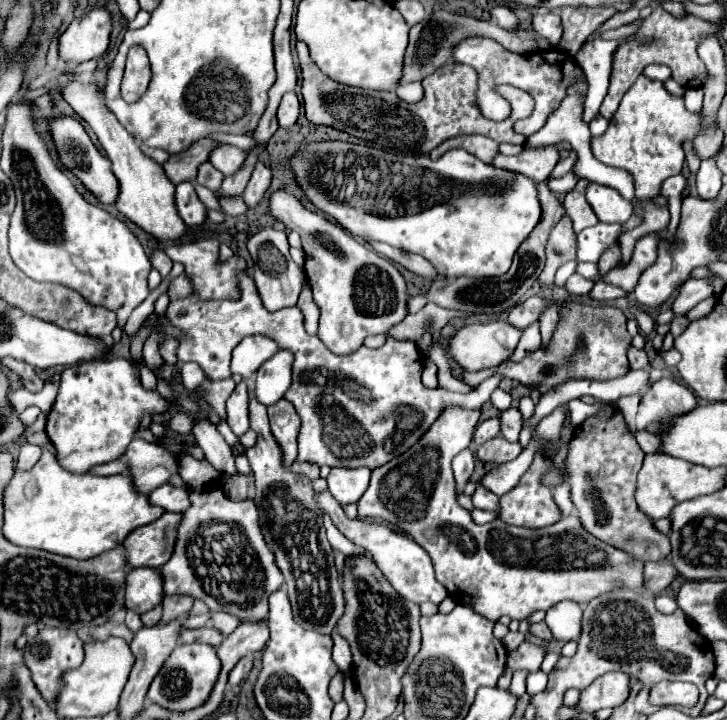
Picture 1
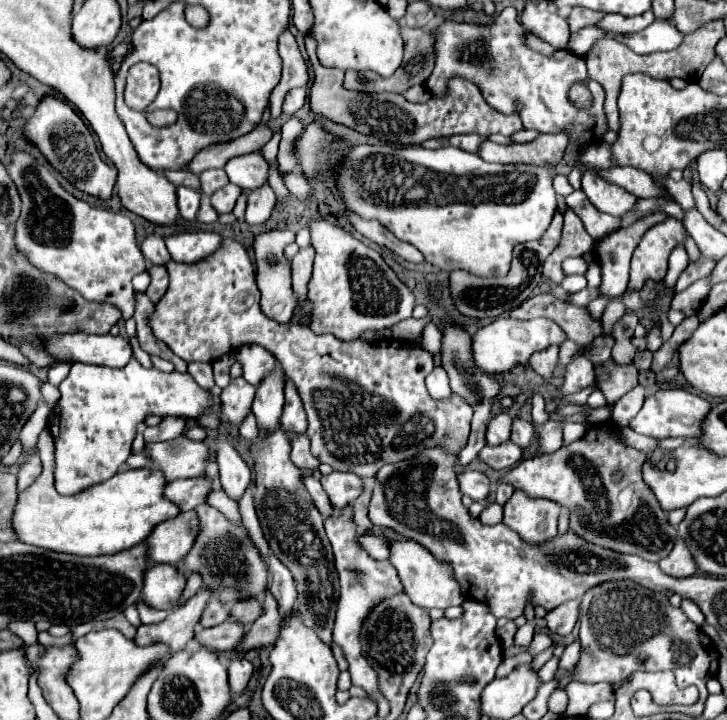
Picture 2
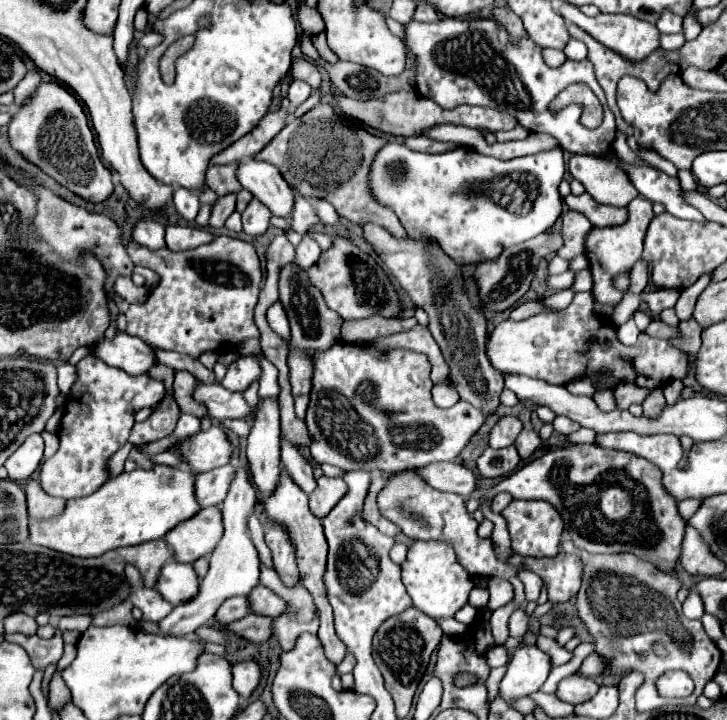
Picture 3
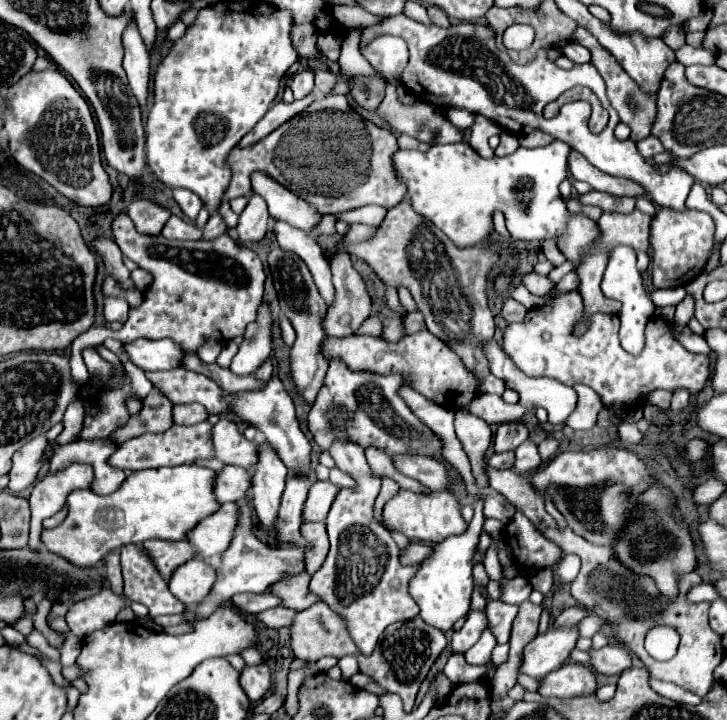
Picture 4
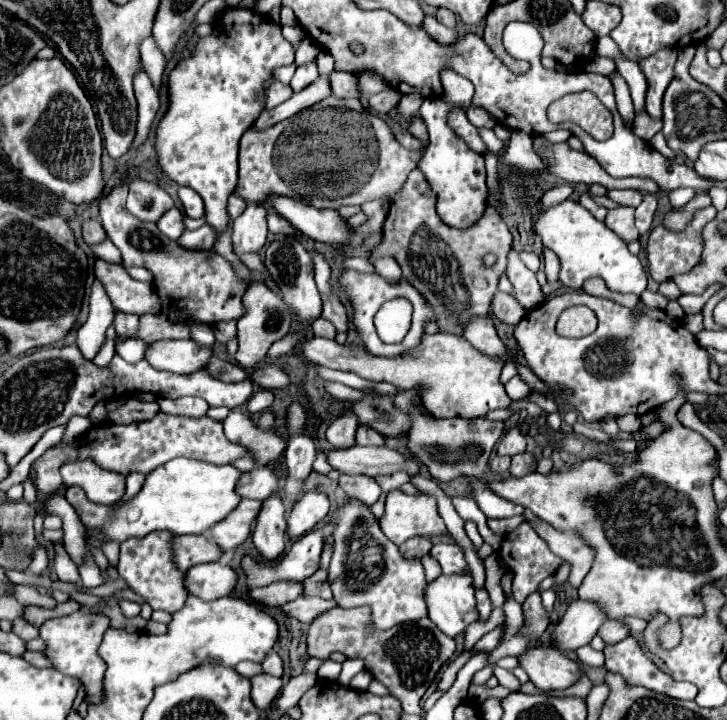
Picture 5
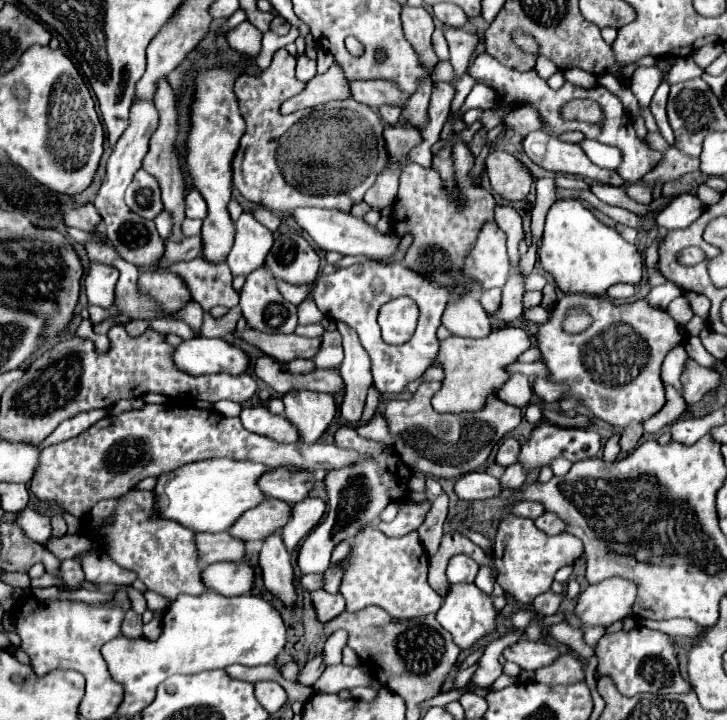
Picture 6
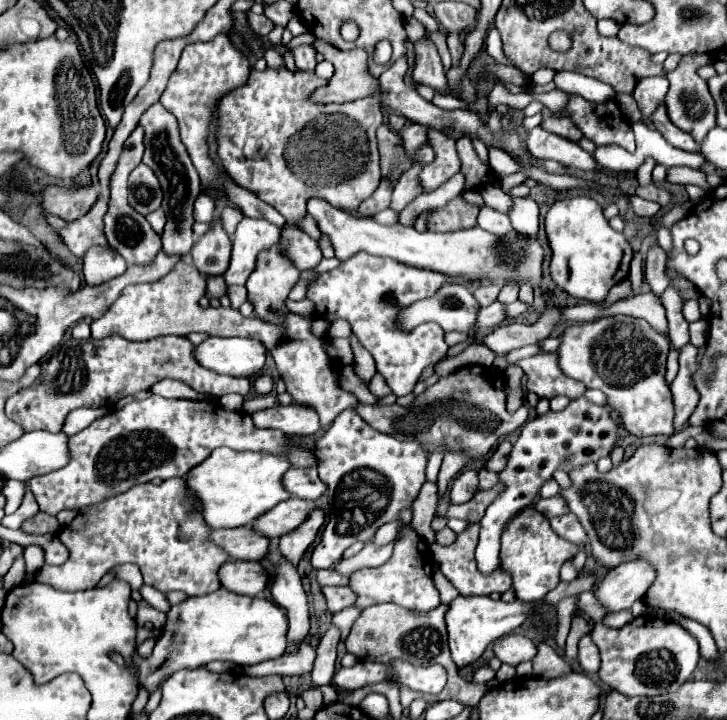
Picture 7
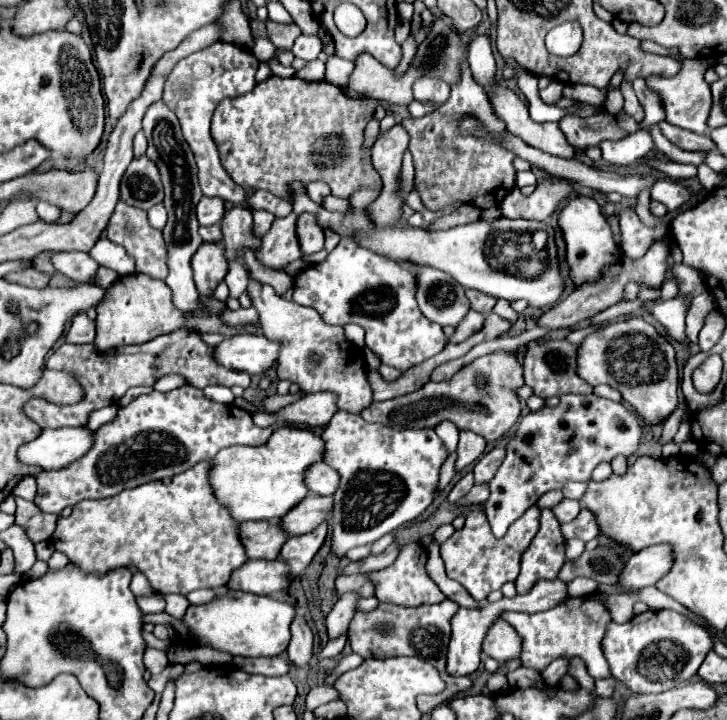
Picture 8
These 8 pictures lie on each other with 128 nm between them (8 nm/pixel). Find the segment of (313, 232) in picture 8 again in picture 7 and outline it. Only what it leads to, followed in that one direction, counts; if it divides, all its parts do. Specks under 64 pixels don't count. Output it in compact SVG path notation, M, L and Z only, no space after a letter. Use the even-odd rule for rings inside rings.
M286 224L282 228L280 248L300 270L312 270L322 260L318 240L310 238L298 224Z

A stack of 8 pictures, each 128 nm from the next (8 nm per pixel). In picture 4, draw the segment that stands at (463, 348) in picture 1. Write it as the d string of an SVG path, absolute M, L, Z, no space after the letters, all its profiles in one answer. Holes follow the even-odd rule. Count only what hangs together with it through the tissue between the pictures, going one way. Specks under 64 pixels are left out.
M564 292L552 296L548 304L528 310L522 322L508 324L504 330L504 352L512 356L514 364L528 376L556 378L566 386L586 384L600 398L604 406L622 404L626 408L644 402L644 396L654 390L688 390L698 394L710 378L710 358L688 352L674 336L672 324L660 316L652 316L646 326L646 346L638 356L626 354L618 340L620 320L616 314L594 314L590 330L574 336L572 328L584 314L580 292Z

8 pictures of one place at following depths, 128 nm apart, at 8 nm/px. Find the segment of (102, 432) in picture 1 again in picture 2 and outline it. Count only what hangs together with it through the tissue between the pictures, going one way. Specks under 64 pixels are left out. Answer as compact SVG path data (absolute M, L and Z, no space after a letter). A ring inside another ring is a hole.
M136 358L130 360L124 368L108 368L108 366L90 366L82 362L74 362L70 374L60 384L62 398L56 404L52 416L50 416L50 432L54 438L54 488L62 496L78 494L94 484L100 484L108 478L112 478L128 460L130 446L136 436L136 428L140 422L144 422L146 416L186 416L186 418L198 418L208 408L220 408L222 400L218 396L212 396L208 390L200 388L196 380L190 374L180 372L162 372L156 368L144 368Z

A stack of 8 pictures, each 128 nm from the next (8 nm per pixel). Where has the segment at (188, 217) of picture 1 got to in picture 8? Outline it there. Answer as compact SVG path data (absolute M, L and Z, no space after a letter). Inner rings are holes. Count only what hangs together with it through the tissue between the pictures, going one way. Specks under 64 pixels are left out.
M202 196L202 200L198 202L196 210L198 210L198 222L200 222L200 226L218 224L224 218L224 212L226 212L224 200L220 200L220 198L208 198L208 196Z

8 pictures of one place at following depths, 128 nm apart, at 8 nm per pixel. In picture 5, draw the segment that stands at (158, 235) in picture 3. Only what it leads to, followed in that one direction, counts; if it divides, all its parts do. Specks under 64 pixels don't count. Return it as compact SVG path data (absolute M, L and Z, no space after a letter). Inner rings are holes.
M136 178L130 182L130 194L126 208L144 222L156 222L168 208L172 208L172 198L156 182Z

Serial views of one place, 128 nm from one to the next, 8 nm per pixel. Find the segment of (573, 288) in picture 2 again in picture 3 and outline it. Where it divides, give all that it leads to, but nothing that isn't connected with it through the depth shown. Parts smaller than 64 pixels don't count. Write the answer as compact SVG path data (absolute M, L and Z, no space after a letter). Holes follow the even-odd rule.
M564 272L564 274L558 274L558 276L548 276L546 278L546 286L550 290L564 290L564 288L570 288L574 282L574 272Z

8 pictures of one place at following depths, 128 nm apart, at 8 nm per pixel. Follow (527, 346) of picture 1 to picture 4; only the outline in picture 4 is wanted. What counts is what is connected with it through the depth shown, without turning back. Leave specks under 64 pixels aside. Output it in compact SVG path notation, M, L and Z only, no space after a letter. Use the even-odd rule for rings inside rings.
M120 212L112 220L112 236L118 248L122 250L124 256L128 256L132 262L138 264L138 268L148 270L154 276L154 282L146 290L144 304L140 308L132 308L128 322L118 330L112 332L105 326L92 326L88 331L78 336L71 344L70 368L71 376L78 387L84 387L89 382L90 374L82 358L82 350L90 346L103 344L108 338L114 338L128 344L138 338L148 338L148 340L160 340L160 338L172 338L176 344L180 344L188 352L196 352L198 346L208 340L230 340L234 336L242 336L244 328L257 318L257 310L262 302L262 292L264 292L264 270L260 258L248 250L240 248L232 242L228 234L216 238L216 240L198 240L198 242L174 242L166 240L164 236L148 236L142 232L136 232L134 222L126 212ZM332 360L324 388L320 390L310 414L308 428L314 434L316 444L328 450L328 444L336 436L348 436L362 446L378 446L388 452L388 456L398 456L400 452L412 454L440 454L440 440L424 426L398 396L398 388L408 386L400 376L376 376L370 372L350 372L344 362ZM480 394L480 400L474 400L466 408L468 412L484 418L488 424L502 424L502 422L514 422L520 420L530 408L522 404L506 404L500 396L496 394Z

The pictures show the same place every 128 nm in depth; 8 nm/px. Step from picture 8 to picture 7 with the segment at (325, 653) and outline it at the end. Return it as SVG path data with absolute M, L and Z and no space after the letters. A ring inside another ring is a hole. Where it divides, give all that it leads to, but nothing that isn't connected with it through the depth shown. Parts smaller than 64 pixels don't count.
M302 644L296 654L282 654L280 658L256 664L256 666L242 666L246 676L294 676L294 674L306 674L312 672L316 660L316 648L310 644Z

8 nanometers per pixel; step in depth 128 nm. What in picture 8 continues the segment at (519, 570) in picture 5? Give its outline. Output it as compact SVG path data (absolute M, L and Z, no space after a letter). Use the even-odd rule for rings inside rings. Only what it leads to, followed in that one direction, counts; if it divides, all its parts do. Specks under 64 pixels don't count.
M542 510L540 530L522 556L522 570L516 580L518 594L528 592L540 578L556 578L564 564L566 540L560 532L560 522L552 510Z

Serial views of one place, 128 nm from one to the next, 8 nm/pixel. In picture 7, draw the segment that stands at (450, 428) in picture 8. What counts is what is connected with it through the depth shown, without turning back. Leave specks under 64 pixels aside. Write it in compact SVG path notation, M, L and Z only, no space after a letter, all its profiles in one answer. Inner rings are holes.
M440 446L440 448L434 450L434 454L430 456L430 462L428 462L428 480L436 480L438 470L440 470L440 464L442 464L442 458L444 458L444 452L442 452L442 446Z

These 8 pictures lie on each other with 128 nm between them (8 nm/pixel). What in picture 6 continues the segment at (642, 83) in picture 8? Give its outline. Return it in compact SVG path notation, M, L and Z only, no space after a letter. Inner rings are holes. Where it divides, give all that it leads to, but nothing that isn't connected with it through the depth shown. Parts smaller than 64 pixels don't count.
M690 56L688 58L678 58L676 64L672 66L670 74L668 74L668 84L676 84L676 82L682 82L682 80L688 80L688 78L696 78L696 76L702 76L704 74L704 68L700 68Z

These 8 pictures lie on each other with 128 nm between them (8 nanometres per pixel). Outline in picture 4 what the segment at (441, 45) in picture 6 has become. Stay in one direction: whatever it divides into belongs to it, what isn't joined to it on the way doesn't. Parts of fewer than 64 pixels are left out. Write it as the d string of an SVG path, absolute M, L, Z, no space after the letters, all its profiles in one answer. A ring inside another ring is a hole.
M450 108L448 112L448 120L456 126L456 128L470 128L474 124L474 114L464 110L464 108Z

